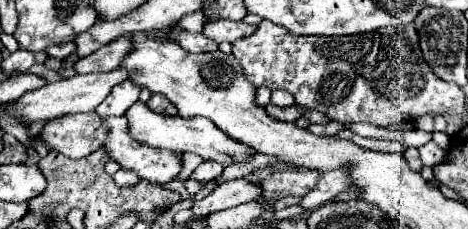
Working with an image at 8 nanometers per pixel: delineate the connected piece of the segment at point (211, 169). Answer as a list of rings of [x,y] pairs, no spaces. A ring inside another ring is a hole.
[[[212,161],[200,164],[191,174],[190,178],[200,182],[209,182],[216,179],[224,169],[224,166]]]

